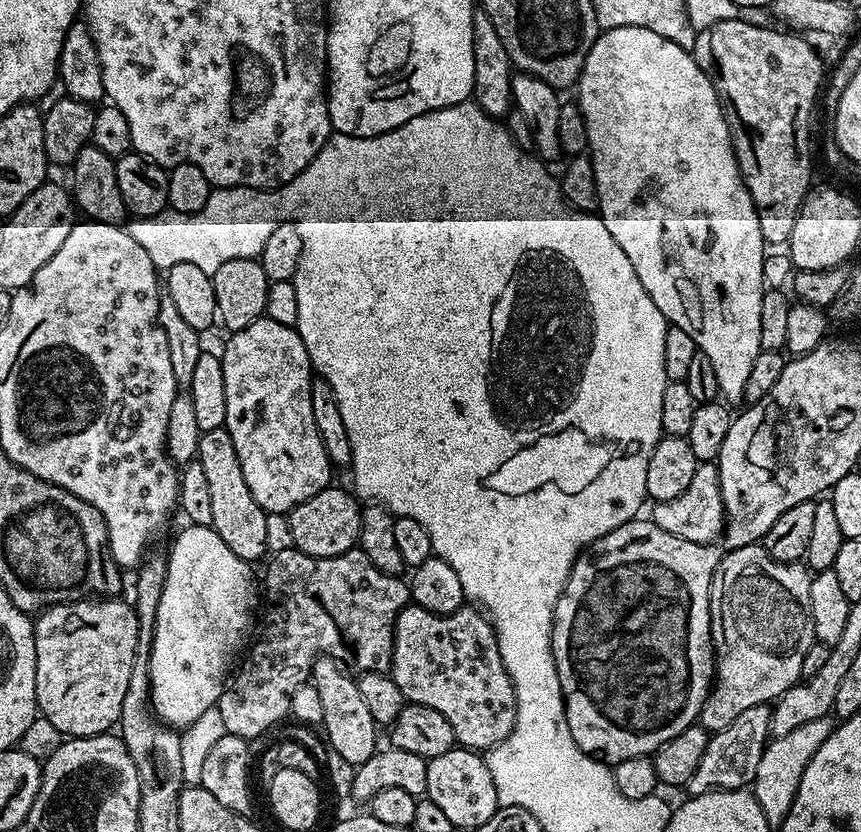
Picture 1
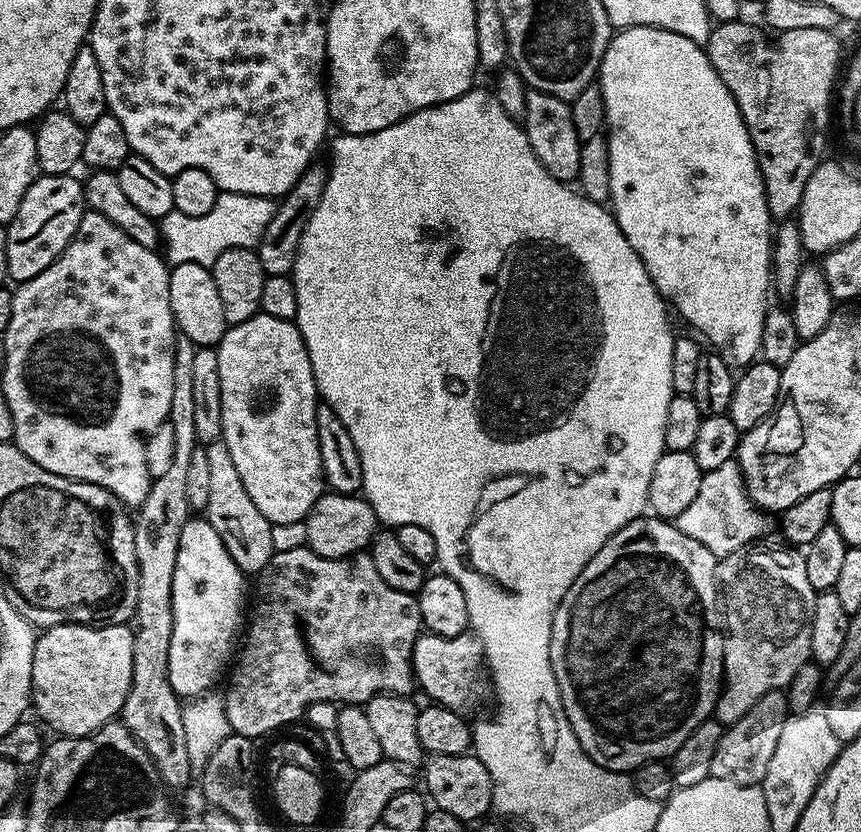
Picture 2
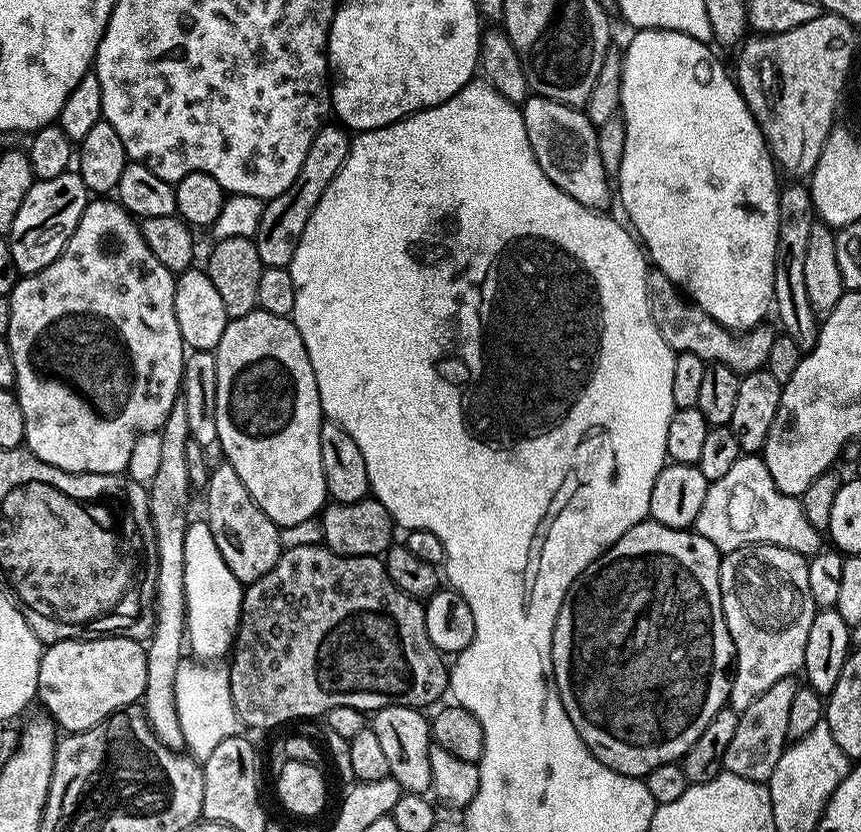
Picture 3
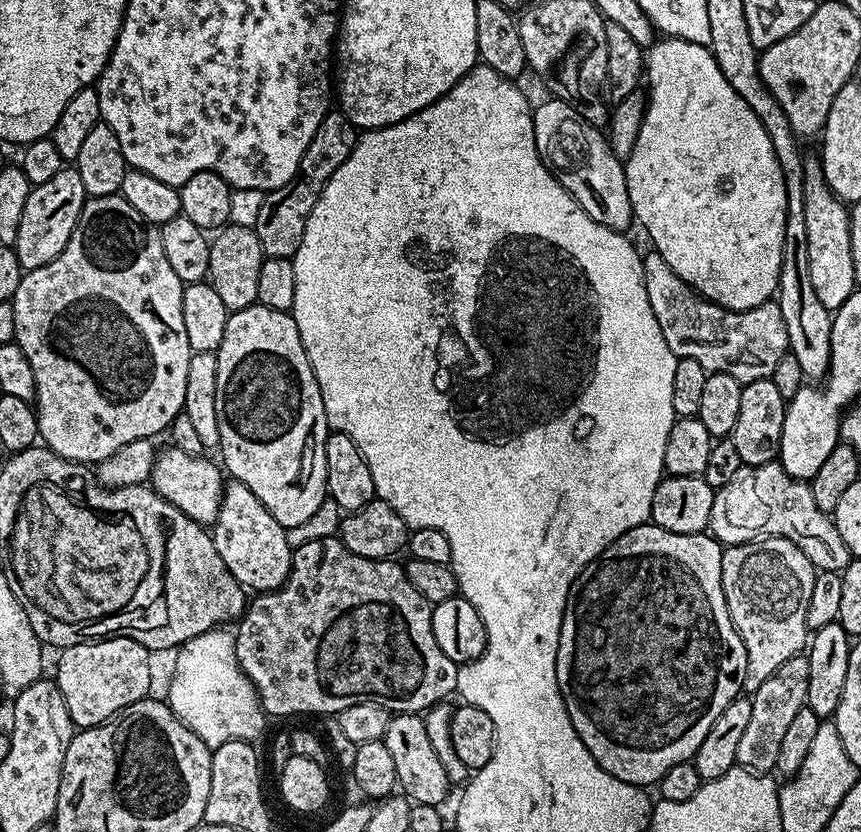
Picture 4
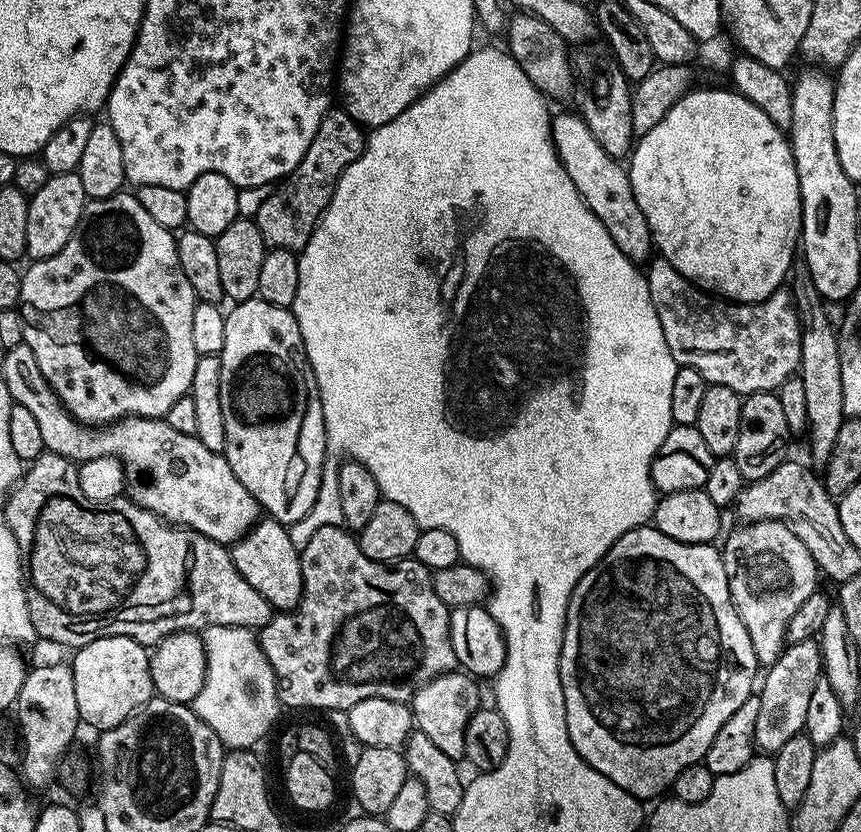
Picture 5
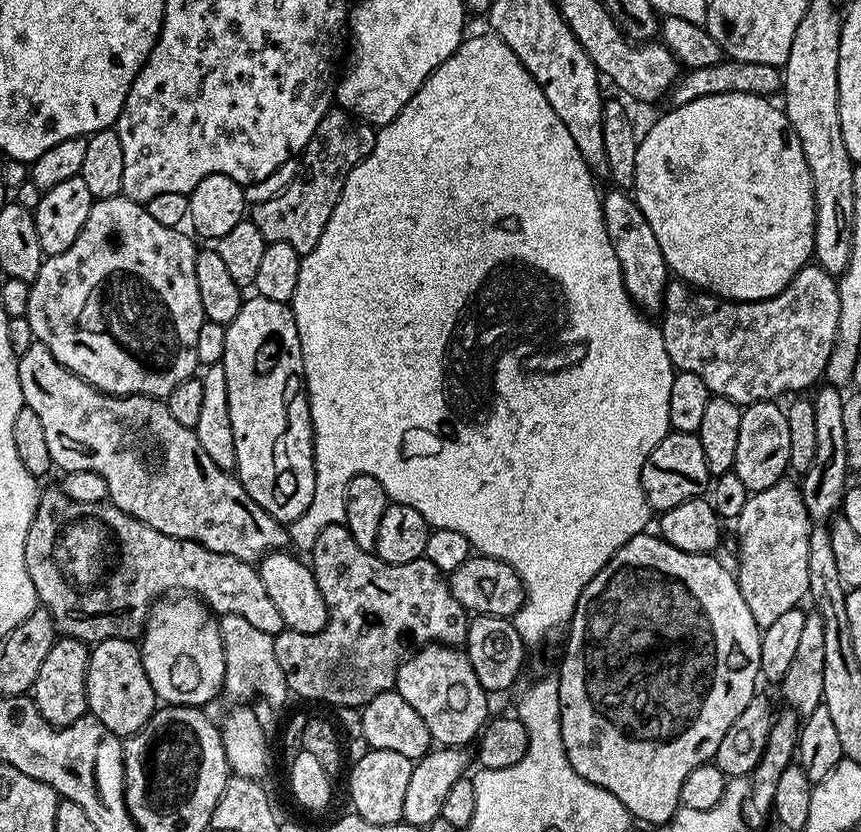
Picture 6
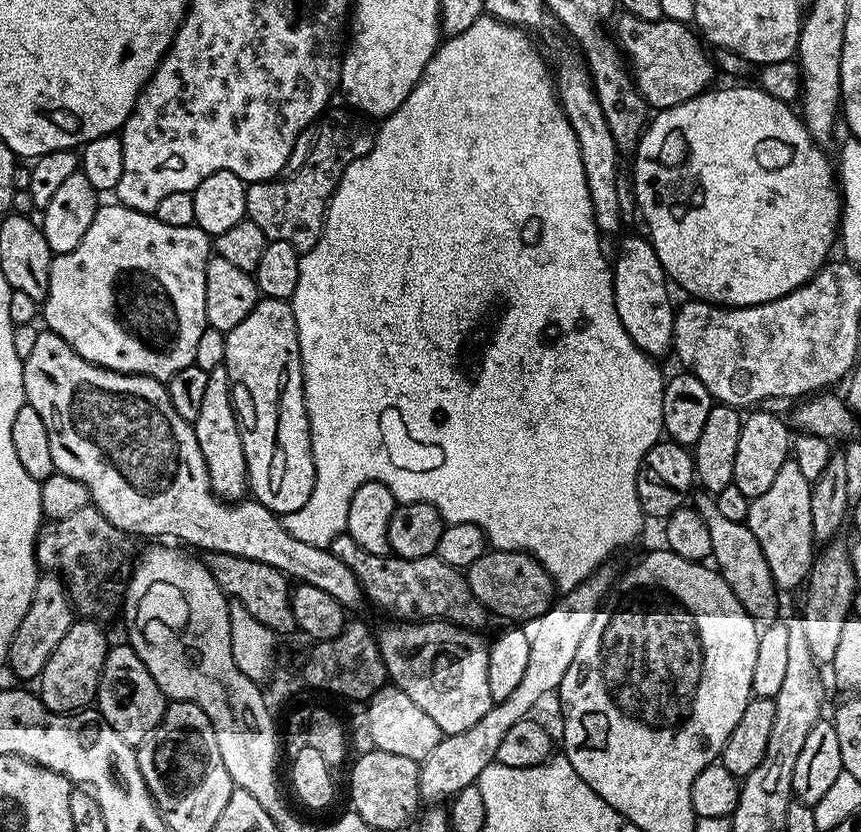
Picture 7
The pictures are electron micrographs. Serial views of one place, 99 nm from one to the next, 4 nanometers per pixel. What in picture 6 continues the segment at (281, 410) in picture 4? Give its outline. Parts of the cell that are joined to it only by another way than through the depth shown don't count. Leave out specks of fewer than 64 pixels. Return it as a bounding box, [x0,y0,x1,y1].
[222,295,316,522]

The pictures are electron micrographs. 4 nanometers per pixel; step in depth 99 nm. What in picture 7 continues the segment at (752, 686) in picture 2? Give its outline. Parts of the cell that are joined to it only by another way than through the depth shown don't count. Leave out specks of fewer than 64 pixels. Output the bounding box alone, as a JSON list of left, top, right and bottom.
[748,458,813,590]

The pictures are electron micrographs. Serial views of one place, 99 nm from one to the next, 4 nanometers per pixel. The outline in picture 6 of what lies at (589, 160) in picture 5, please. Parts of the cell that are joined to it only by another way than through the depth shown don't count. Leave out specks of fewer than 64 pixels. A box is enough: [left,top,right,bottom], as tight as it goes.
[602,190,670,313]

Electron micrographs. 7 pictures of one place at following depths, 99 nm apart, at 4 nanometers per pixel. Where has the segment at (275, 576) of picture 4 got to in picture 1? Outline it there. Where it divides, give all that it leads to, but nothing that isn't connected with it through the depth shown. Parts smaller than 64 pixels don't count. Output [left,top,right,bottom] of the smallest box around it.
[196,428,269,562]

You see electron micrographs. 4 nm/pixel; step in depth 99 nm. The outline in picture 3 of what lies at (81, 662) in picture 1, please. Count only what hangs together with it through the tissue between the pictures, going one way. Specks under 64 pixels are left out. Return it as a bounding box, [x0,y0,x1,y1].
[36,636,146,733]

